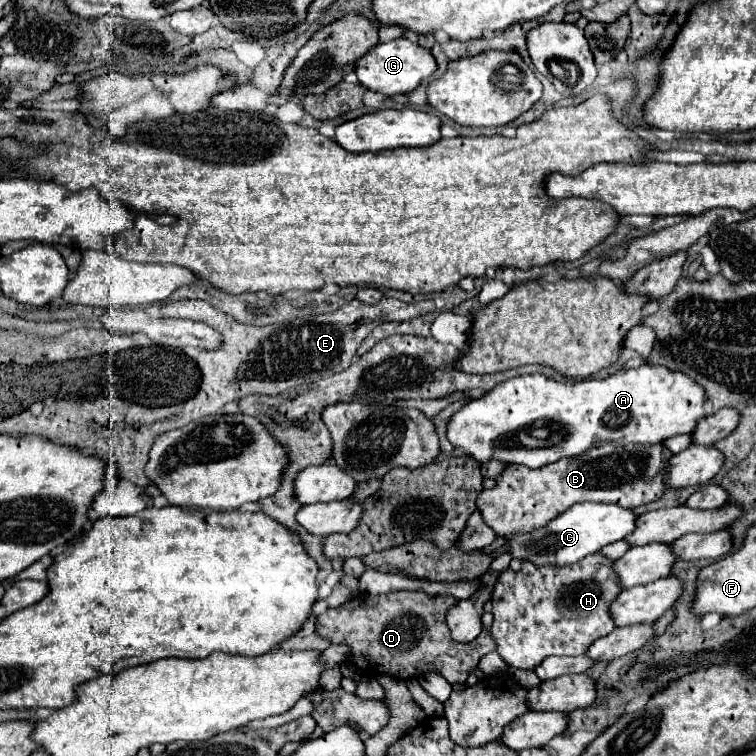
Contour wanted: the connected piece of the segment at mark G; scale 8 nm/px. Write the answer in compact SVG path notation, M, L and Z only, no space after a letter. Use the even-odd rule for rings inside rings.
M403 37L389 41L389 43L375 45L355 65L355 73L359 77L359 83L365 89L377 91L377 93L383 93L389 97L401 95L401 93L411 93L413 89L417 89L421 85L421 81L431 77L435 71L437 71L437 63L435 63L435 57L431 55L431 51L421 47L419 43L413 43L413 41L403 39Z

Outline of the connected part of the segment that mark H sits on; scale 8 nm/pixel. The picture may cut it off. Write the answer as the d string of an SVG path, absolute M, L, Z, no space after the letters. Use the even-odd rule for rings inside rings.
M593 553L593 557L585 557L585 561L579 561L577 565L537 567L531 561L525 561L519 571L507 569L499 575L491 597L495 615L491 635L497 643L497 653L507 665L517 669L535 669L545 657L551 655L585 655L593 641L605 637L613 631L613 627L617 627L609 609L621 591L623 587L613 569L613 561L601 553Z

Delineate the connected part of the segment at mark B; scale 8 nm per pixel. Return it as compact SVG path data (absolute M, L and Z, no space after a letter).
M605 443L577 457L561 459L539 469L529 469L525 465L509 465L505 473L497 477L497 487L485 489L481 497L477 497L477 509L483 513L487 525L501 537L541 529L575 503L617 503L621 507L635 509L639 505L663 497L667 489L665 475L669 475L671 457L673 453L663 443Z

